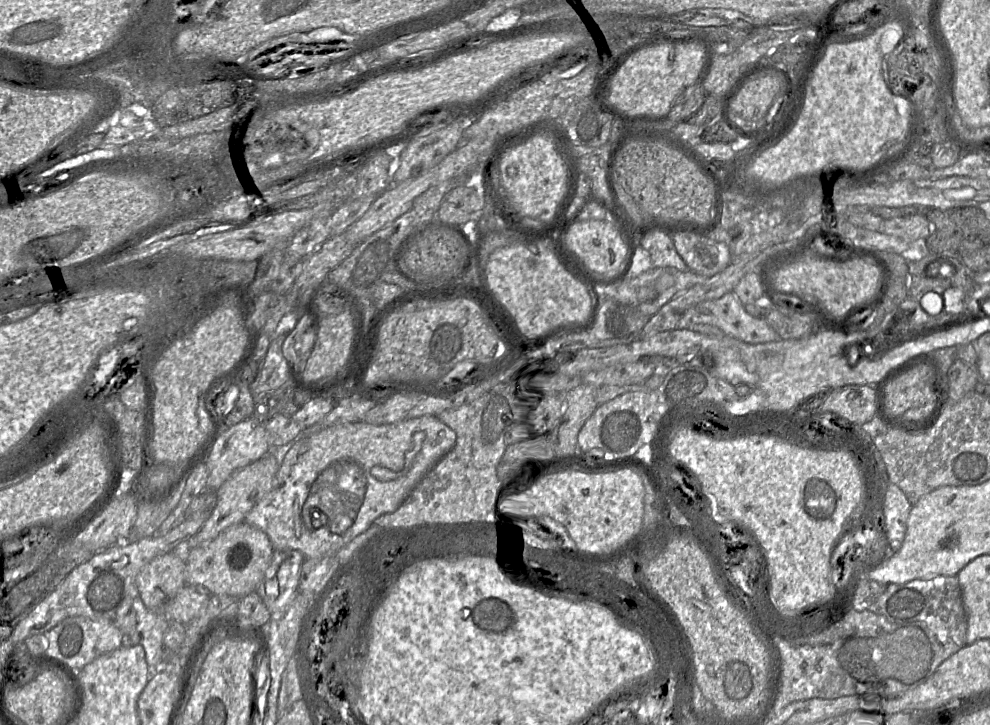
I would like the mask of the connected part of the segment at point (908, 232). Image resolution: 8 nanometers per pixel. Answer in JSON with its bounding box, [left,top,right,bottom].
[883,214,932,241]

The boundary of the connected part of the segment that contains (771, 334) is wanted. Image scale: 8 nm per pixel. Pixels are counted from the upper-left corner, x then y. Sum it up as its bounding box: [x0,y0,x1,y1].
[676,291,781,344]

